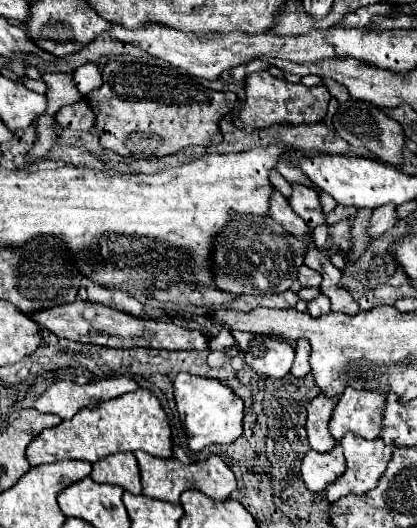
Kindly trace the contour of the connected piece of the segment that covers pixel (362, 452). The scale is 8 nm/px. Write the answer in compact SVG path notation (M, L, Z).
M346 433L340 439L340 445L346 457L346 471L326 487L328 501L374 489L394 451L394 445L386 445L382 439L364 439L354 433Z

